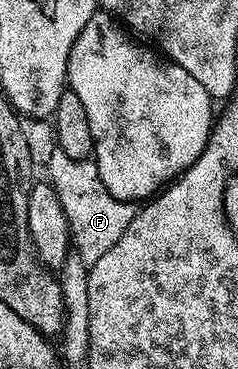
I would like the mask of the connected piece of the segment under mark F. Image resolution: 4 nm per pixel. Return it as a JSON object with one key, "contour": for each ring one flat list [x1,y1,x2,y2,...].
{"contour":[[52,149,47,164,48,179,57,192,60,204,67,214,71,242,75,252,94,264,123,236,136,212,130,201,116,199,103,184,97,164,92,160,75,159,61,149]]}

